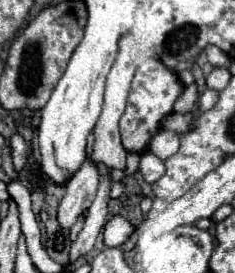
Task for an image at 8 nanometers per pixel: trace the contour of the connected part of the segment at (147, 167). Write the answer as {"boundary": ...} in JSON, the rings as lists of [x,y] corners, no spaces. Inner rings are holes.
{"boundary":[[[145,152],[145,154],[141,154],[141,166],[139,166],[139,170],[141,170],[145,182],[153,184],[155,180],[159,180],[165,174],[165,164],[155,154]]]}

